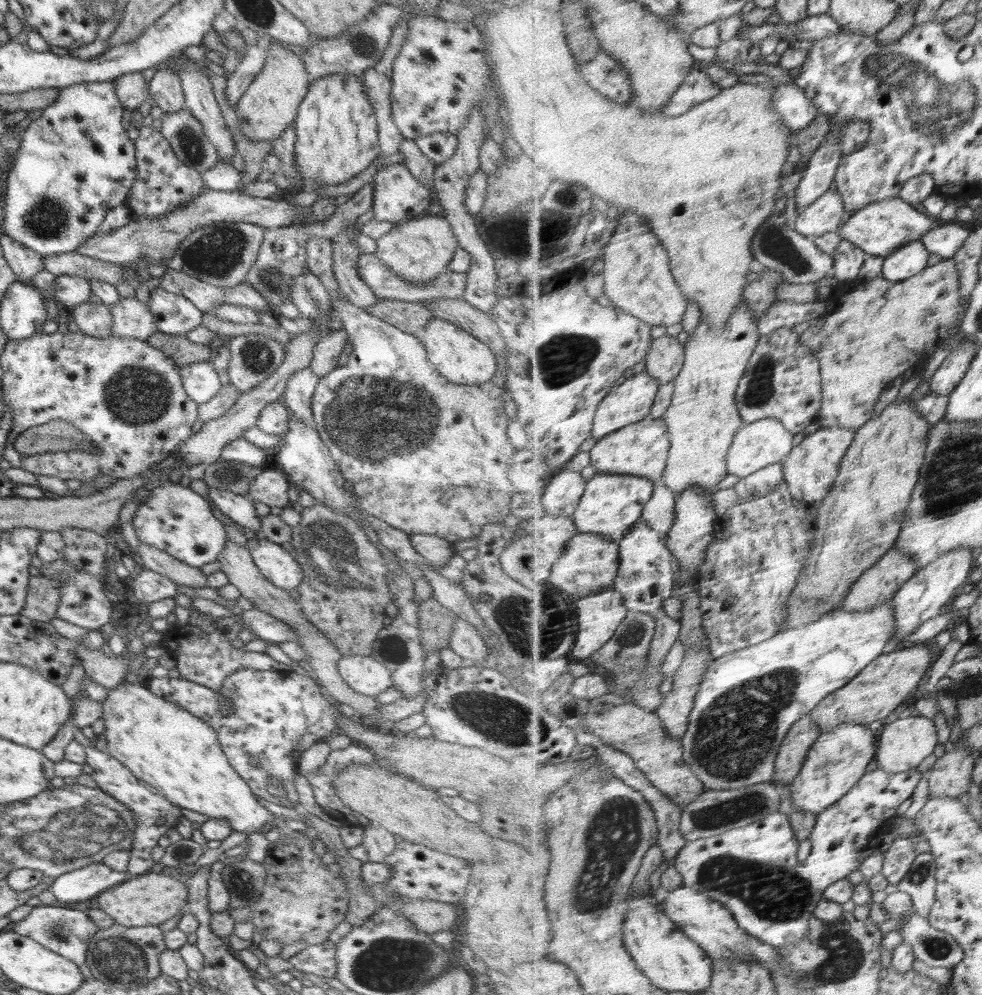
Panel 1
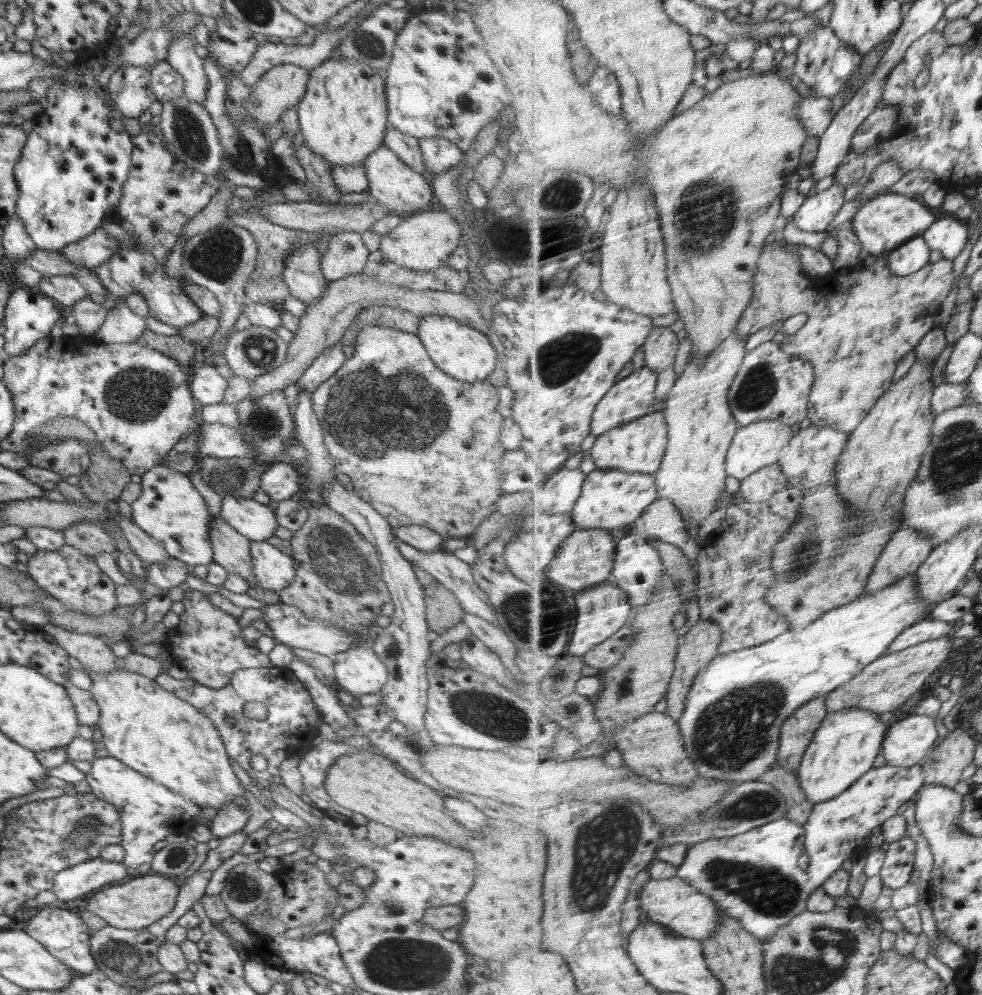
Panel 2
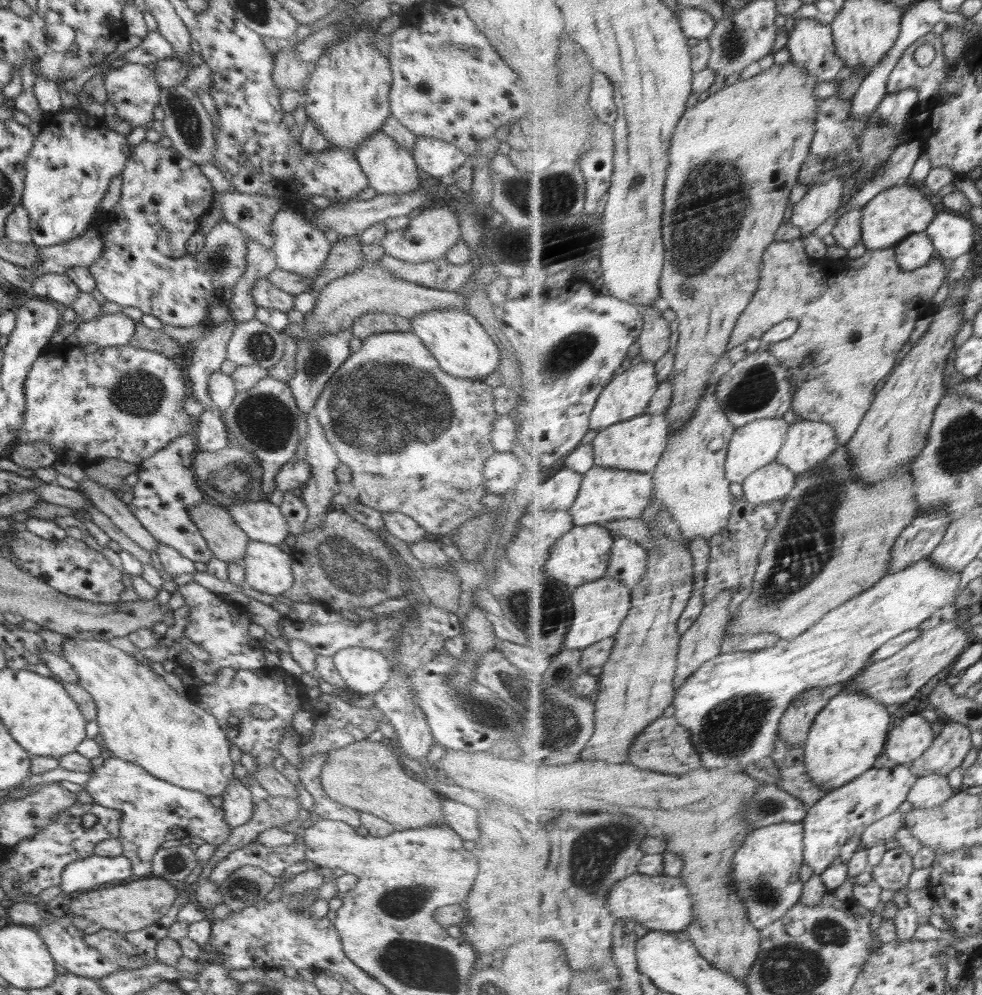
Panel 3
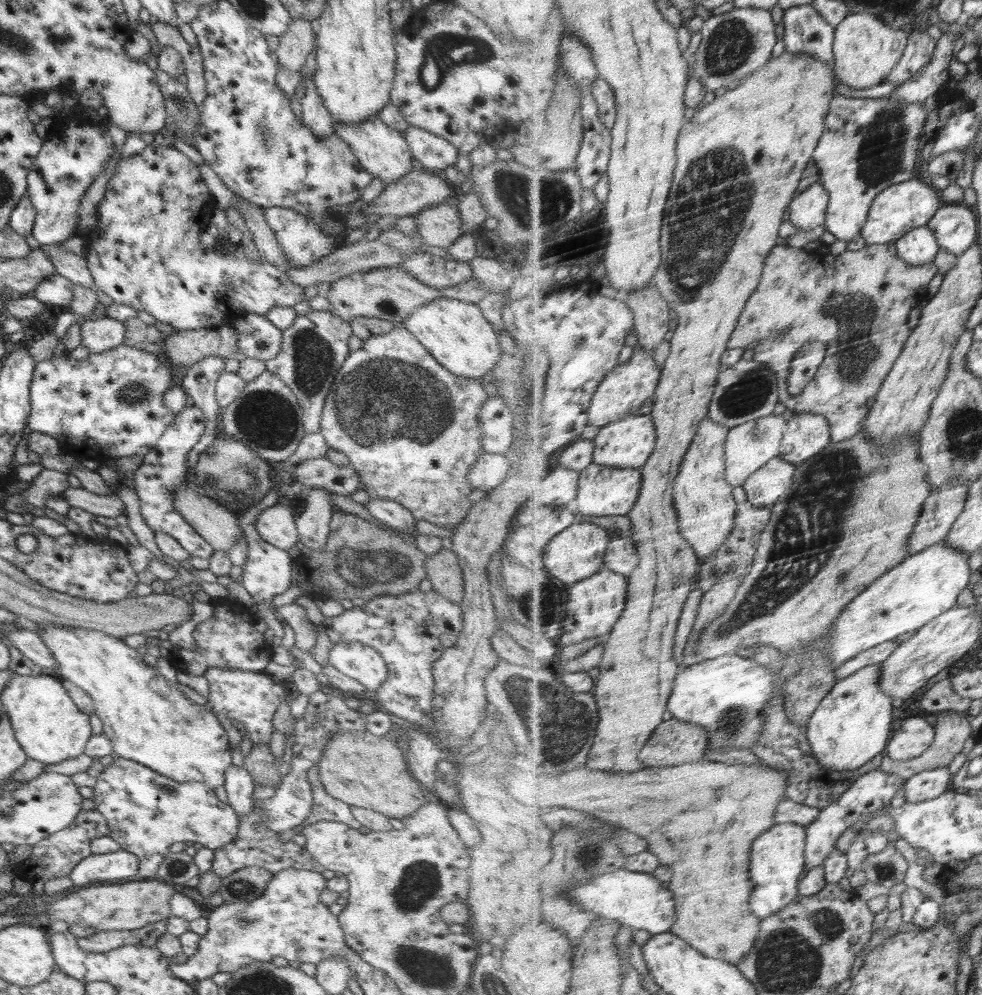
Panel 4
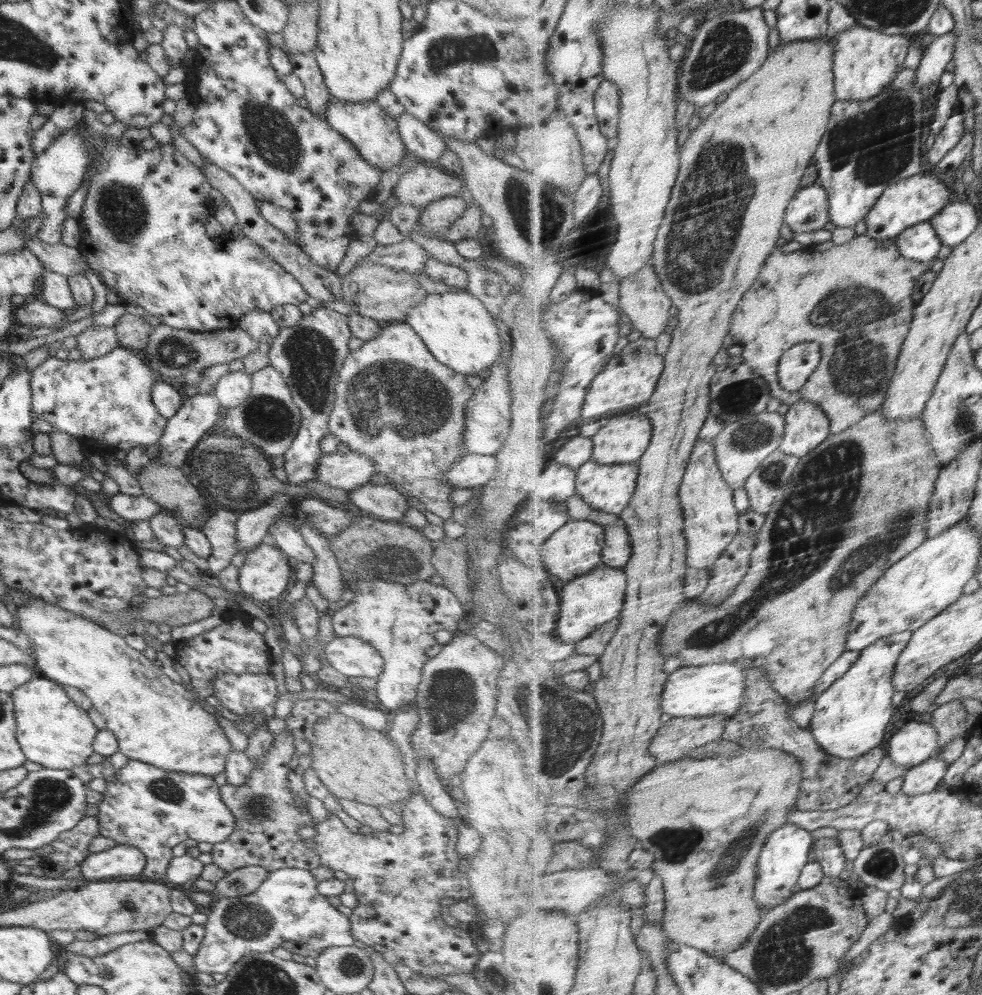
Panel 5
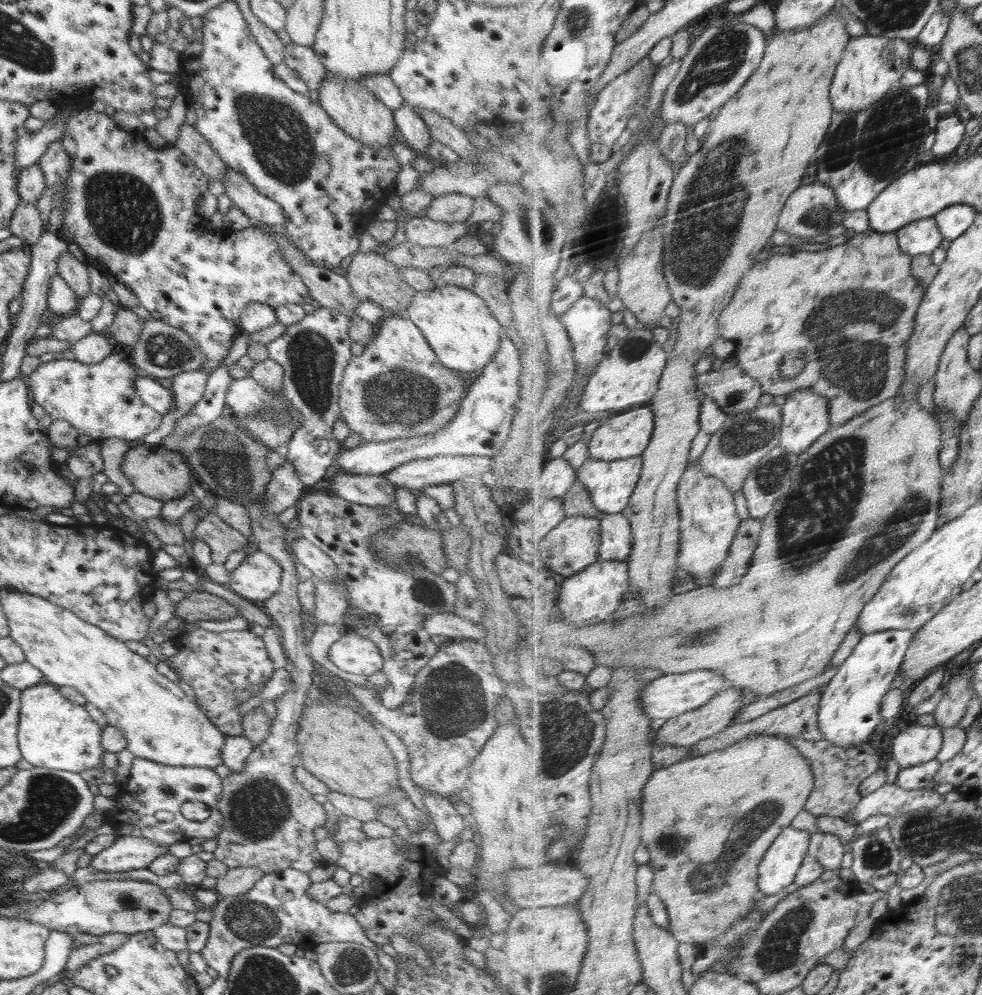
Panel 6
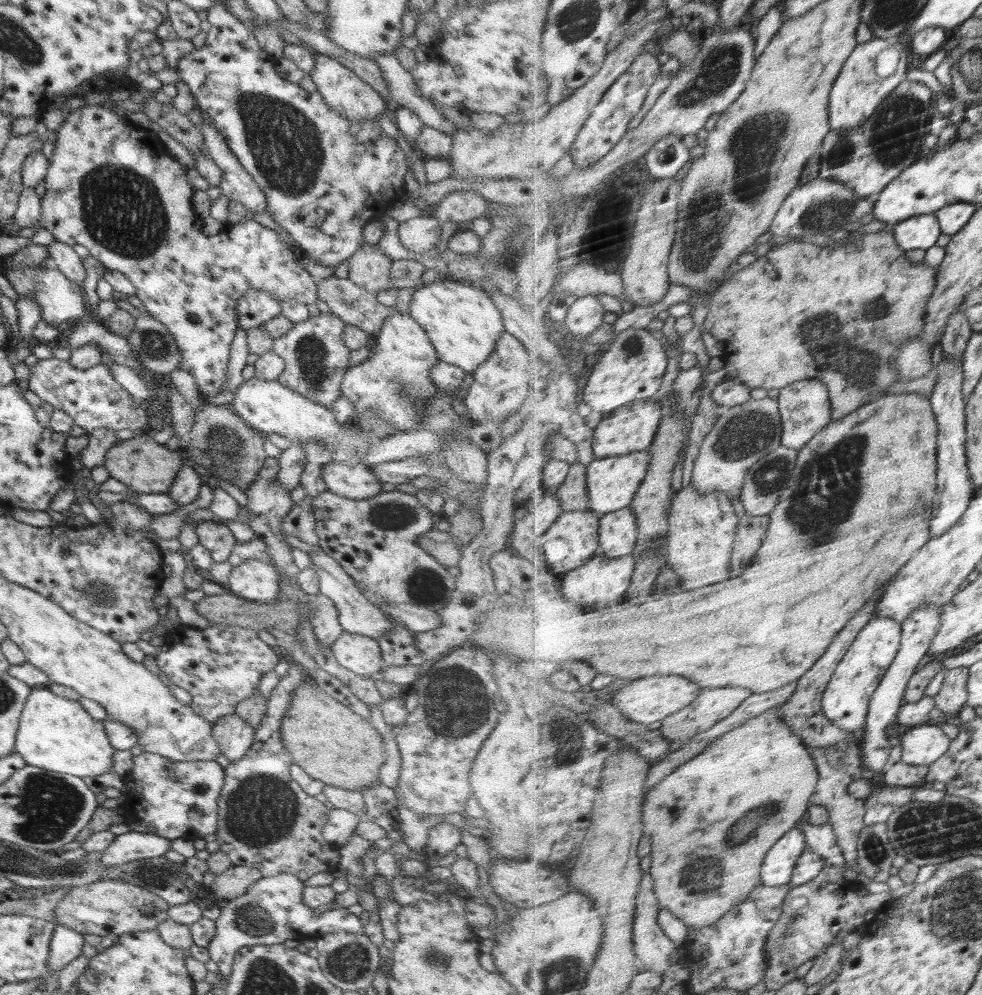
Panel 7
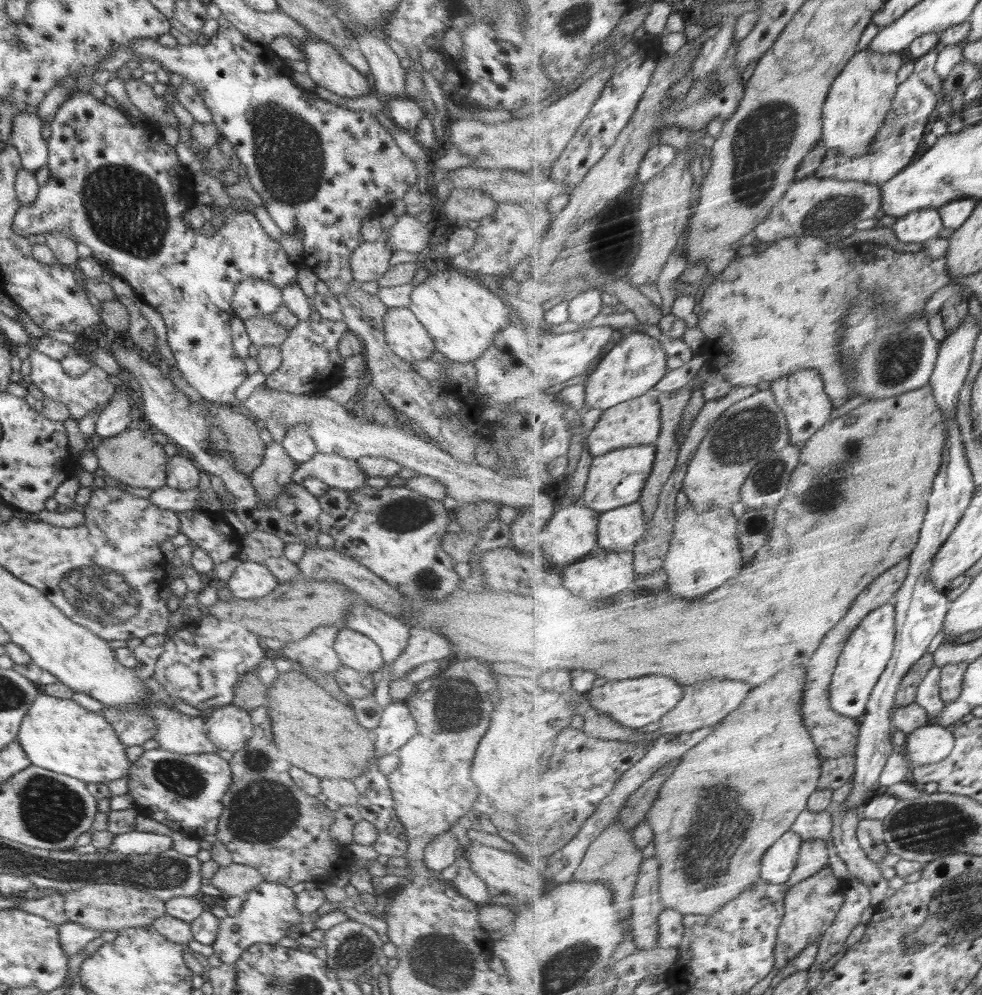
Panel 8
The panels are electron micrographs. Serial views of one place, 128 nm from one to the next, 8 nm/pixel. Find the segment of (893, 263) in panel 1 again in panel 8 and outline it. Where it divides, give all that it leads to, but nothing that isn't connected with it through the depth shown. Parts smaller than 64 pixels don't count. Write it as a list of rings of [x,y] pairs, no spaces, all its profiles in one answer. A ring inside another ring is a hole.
[[[940,208],[916,210],[897,219],[892,226],[897,238],[905,243],[928,242],[945,229]]]

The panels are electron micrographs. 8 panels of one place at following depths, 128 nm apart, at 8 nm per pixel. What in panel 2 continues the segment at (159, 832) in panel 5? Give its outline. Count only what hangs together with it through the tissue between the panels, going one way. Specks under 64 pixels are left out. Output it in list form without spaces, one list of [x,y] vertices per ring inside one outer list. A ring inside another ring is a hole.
[[[113,756],[94,757],[91,760],[91,768],[86,776],[96,797],[111,802],[120,812],[122,848],[125,850],[123,860],[128,871],[128,876],[141,877],[150,873],[153,856],[155,855],[154,845],[157,842],[166,840],[170,834],[188,835],[197,824],[203,824],[210,828],[211,822],[198,820],[201,810],[196,804],[180,794],[174,794],[166,786],[146,778],[140,772],[136,772],[130,766],[126,766]]]

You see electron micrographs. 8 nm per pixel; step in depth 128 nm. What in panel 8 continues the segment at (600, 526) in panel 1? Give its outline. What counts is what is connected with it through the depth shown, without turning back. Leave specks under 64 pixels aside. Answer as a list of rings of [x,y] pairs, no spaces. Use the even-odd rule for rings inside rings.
[[[648,444],[618,449],[604,456],[595,457],[582,502],[601,513],[638,502],[642,496],[642,490],[646,488],[648,478],[652,476],[652,470],[656,464],[656,453],[656,444]]]

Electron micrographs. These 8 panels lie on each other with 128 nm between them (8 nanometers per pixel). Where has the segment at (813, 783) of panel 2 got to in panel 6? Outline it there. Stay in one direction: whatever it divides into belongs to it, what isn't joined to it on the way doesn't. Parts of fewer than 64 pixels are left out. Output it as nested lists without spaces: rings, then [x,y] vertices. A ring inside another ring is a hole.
[[[886,630],[864,635],[855,653],[825,687],[819,720],[826,740],[844,748],[877,741],[874,732],[884,723],[884,698],[900,676],[915,635],[911,630]]]

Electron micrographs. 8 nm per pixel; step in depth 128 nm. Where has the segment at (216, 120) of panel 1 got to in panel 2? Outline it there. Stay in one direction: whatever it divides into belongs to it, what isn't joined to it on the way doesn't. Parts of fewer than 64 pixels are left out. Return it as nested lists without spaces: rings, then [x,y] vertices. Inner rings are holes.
[[[178,34],[169,45],[165,62],[184,80],[187,100],[204,107],[209,81],[204,71],[204,60],[195,52],[193,35]]]

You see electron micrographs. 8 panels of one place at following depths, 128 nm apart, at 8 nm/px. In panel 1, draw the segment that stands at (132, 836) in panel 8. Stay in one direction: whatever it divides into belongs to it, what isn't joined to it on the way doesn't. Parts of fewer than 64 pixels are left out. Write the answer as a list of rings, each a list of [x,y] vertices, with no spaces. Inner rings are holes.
[[[96,862],[86,868],[60,874],[48,890],[62,902],[80,902],[95,898],[100,892],[123,883],[128,877],[127,873],[116,872],[112,867]]]

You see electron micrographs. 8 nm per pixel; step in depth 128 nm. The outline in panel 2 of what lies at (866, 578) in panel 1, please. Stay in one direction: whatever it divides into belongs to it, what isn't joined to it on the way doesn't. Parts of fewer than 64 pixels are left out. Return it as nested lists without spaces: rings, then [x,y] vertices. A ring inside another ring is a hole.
[[[902,528],[884,550],[883,557],[875,567],[871,580],[868,581],[867,591],[862,597],[881,592],[918,573],[934,551],[935,543],[932,543],[931,539],[919,531]]]

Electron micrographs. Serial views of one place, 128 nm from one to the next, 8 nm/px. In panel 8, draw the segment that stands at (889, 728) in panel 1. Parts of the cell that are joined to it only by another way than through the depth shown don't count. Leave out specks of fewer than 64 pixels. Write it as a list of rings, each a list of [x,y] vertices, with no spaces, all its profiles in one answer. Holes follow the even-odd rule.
[[[938,723],[928,724],[910,733],[905,752],[912,764],[934,764],[950,757],[956,748],[955,732]]]

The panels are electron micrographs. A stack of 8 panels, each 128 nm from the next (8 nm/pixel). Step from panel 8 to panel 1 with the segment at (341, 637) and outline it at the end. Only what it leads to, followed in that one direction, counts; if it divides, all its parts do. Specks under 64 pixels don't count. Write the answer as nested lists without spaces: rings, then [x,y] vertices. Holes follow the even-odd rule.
[[[368,655],[343,656],[337,671],[352,690],[364,696],[378,696],[395,683],[386,666]]]

